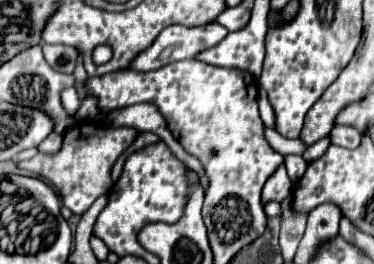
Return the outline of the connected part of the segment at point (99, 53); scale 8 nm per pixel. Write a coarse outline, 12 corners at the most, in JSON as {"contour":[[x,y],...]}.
{"contour":[[108,45],[97,46],[92,54],[95,64],[101,65],[112,57]]}

